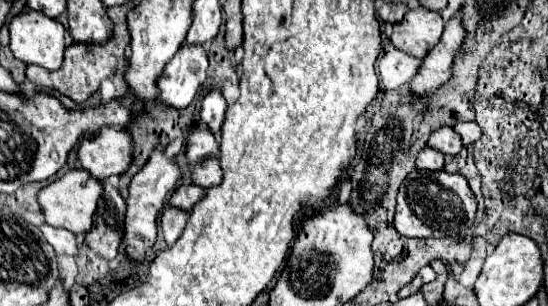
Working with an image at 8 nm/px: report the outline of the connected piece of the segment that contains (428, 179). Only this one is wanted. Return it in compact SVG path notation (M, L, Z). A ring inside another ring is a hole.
M425 146L417 154L417 168L399 186L397 210L395 210L395 230L407 238L449 238L459 236L473 226L477 200L471 192L467 180L461 174L451 174L443 170L443 154L435 148Z

